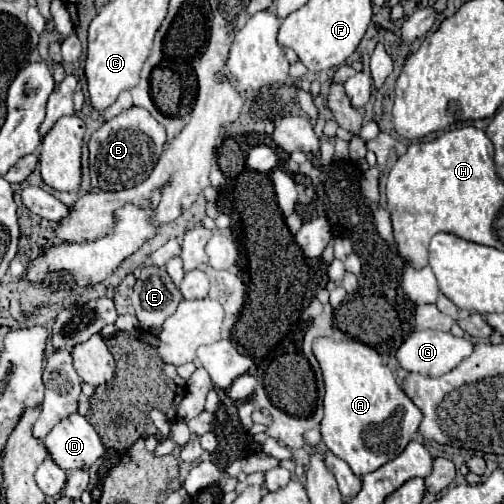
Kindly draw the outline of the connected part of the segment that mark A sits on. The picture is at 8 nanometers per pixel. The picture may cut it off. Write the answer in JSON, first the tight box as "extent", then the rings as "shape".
{"extent":[313,336,423,476],"shape":[[[325,336],[325,338],[315,338],[313,354],[321,366],[323,382],[325,382],[325,398],[323,398],[325,414],[321,420],[323,444],[335,456],[343,458],[357,476],[373,472],[383,464],[387,464],[389,460],[397,458],[405,450],[405,446],[411,442],[413,434],[417,432],[419,422],[423,420],[423,414],[413,404],[413,400],[399,388],[393,372],[389,370],[387,364],[383,364],[379,352],[353,338],[335,340],[331,336]]]}

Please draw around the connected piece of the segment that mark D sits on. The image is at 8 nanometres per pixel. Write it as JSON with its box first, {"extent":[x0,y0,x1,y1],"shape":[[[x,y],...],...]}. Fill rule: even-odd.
{"extent":[43,412,105,470],"shape":[[[77,412],[55,424],[43,444],[53,462],[63,470],[87,468],[105,452],[95,428]]]}

